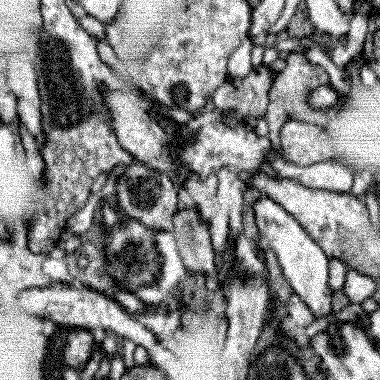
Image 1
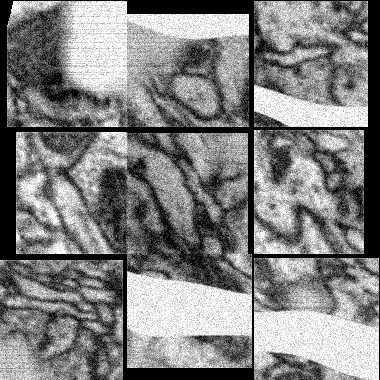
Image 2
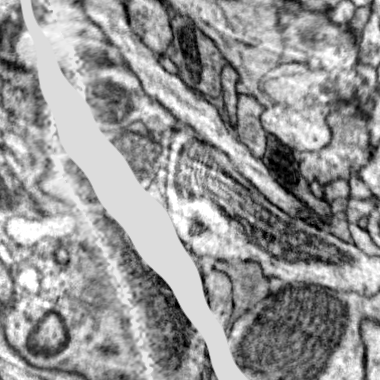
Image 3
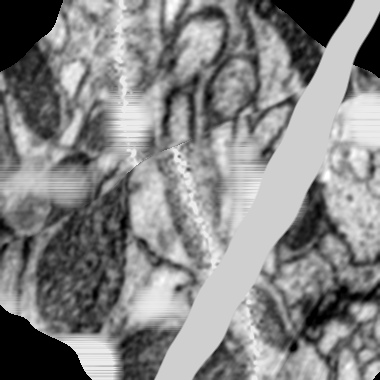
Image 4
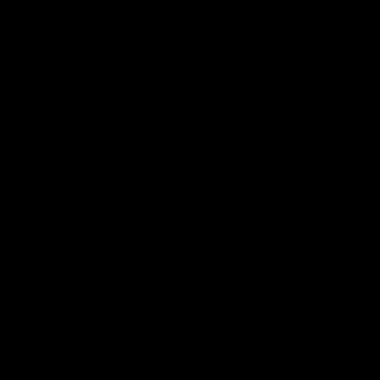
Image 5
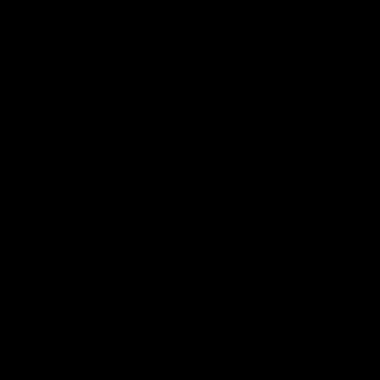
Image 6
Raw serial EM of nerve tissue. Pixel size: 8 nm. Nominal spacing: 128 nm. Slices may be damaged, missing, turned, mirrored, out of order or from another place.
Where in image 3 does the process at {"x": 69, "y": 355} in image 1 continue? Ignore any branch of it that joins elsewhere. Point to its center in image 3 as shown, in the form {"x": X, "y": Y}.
{"x": 50, "y": 337}

